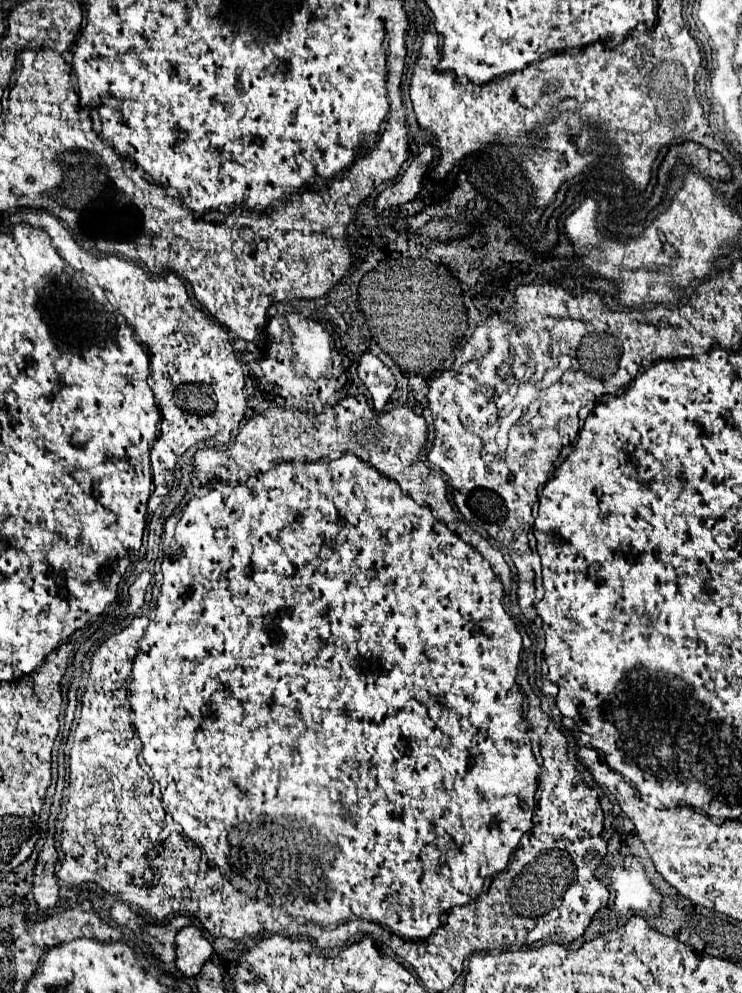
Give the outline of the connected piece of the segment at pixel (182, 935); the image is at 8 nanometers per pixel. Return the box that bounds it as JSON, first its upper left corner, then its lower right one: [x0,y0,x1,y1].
[175,925,213,977]

